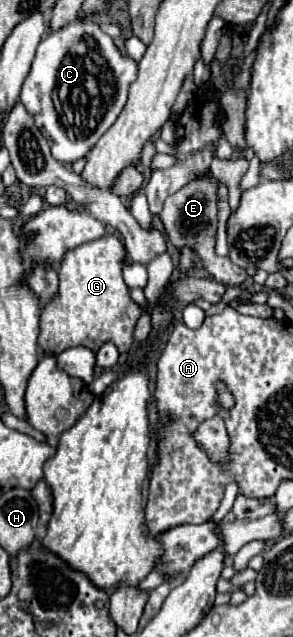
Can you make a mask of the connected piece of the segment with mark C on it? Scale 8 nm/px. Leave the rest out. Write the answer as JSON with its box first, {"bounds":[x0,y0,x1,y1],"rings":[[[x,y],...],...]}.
{"bounds":[20,20,138,164],"rings":[[[78,20],[42,38],[32,70],[22,84],[20,102],[48,140],[52,156],[62,164],[72,164],[84,158],[116,122],[136,74],[138,64],[122,54],[98,24]]]}

